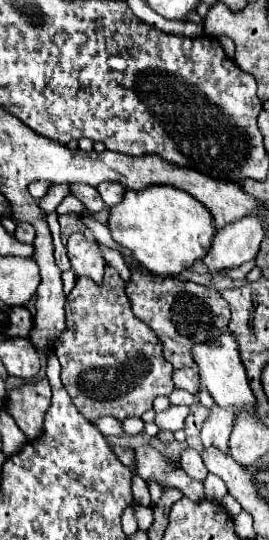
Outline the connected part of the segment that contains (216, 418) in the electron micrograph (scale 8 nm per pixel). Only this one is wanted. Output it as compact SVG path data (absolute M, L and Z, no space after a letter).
M219 406L211 408L211 416L207 418L201 430L201 440L205 448L215 446L223 454L229 452L229 434L233 428L233 416L235 412L231 408L219 408Z

